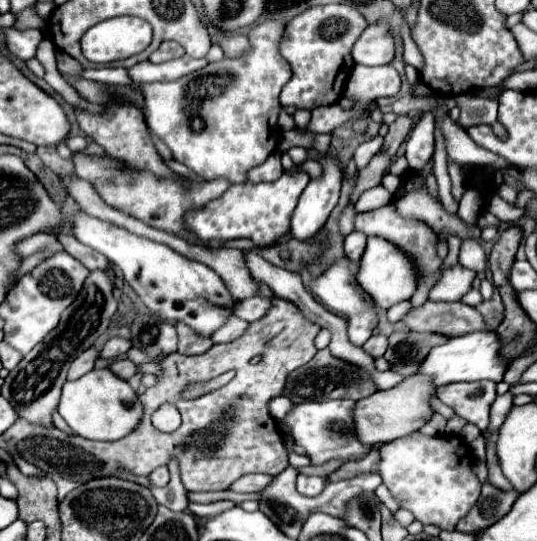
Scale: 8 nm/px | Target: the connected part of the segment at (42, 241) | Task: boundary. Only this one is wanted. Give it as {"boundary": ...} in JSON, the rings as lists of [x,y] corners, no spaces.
{"boundary":[[[39,233],[39,235],[27,237],[27,239],[23,239],[23,241],[17,245],[17,253],[19,253],[21,257],[29,257],[29,255],[33,255],[35,251],[41,251],[41,249],[45,249],[49,255],[55,255],[57,251],[63,249],[63,245],[61,245],[61,243],[57,241],[57,237],[51,235],[51,233]]]}

